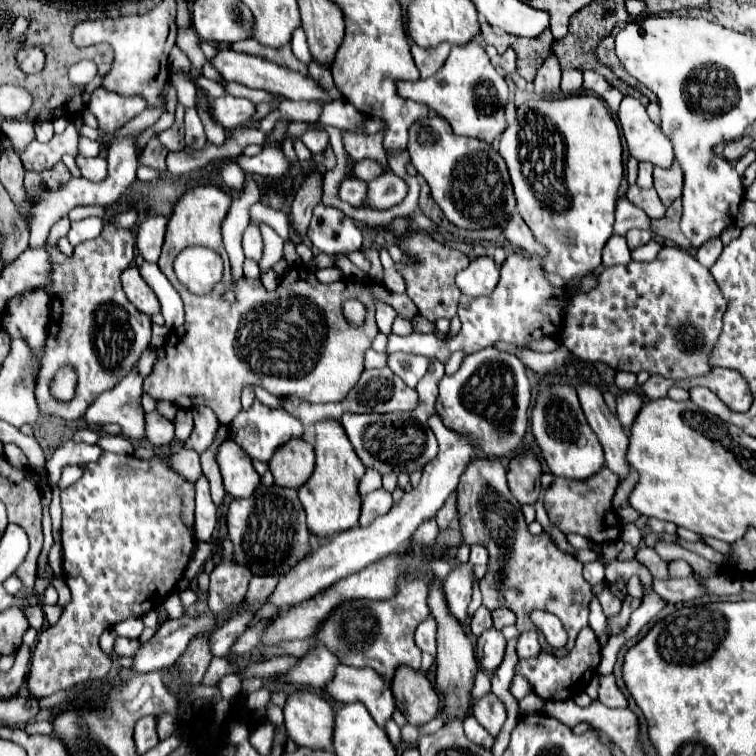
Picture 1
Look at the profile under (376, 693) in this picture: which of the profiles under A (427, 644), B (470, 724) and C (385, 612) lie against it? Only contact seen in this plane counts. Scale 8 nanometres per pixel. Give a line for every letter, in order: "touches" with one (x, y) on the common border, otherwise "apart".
A: apart
B: apart
C: touches (368, 667)

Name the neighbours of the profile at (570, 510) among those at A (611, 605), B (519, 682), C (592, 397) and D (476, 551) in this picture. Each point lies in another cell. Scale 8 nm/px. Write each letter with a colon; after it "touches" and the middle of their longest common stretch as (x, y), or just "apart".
A: apart
B: apart
C: touches (612, 472)
D: apart

